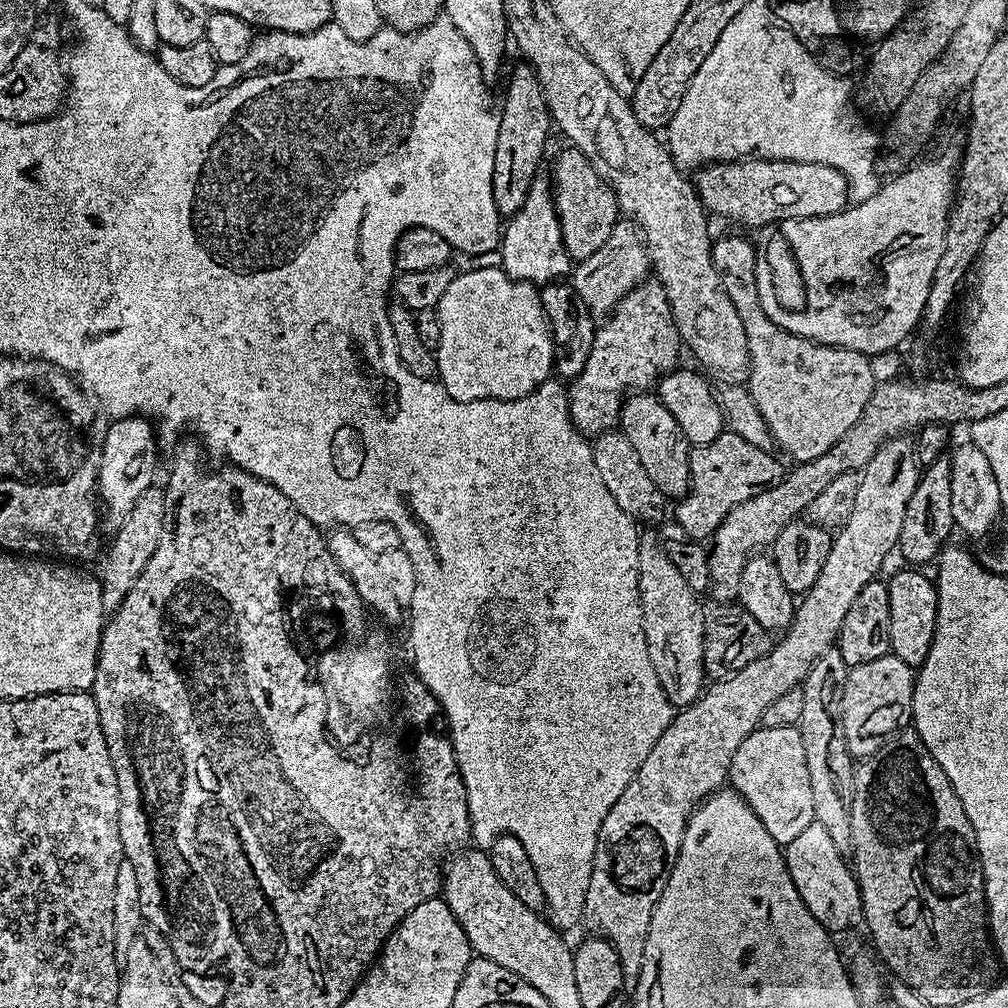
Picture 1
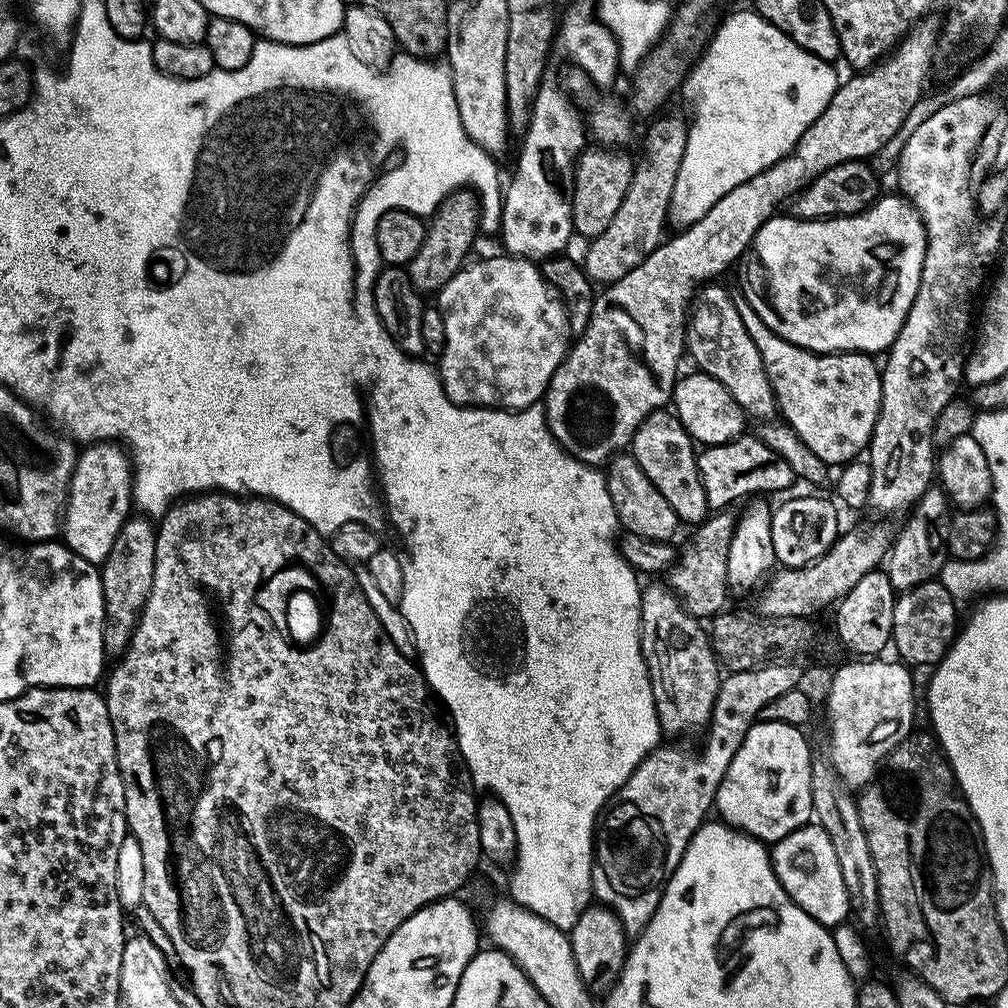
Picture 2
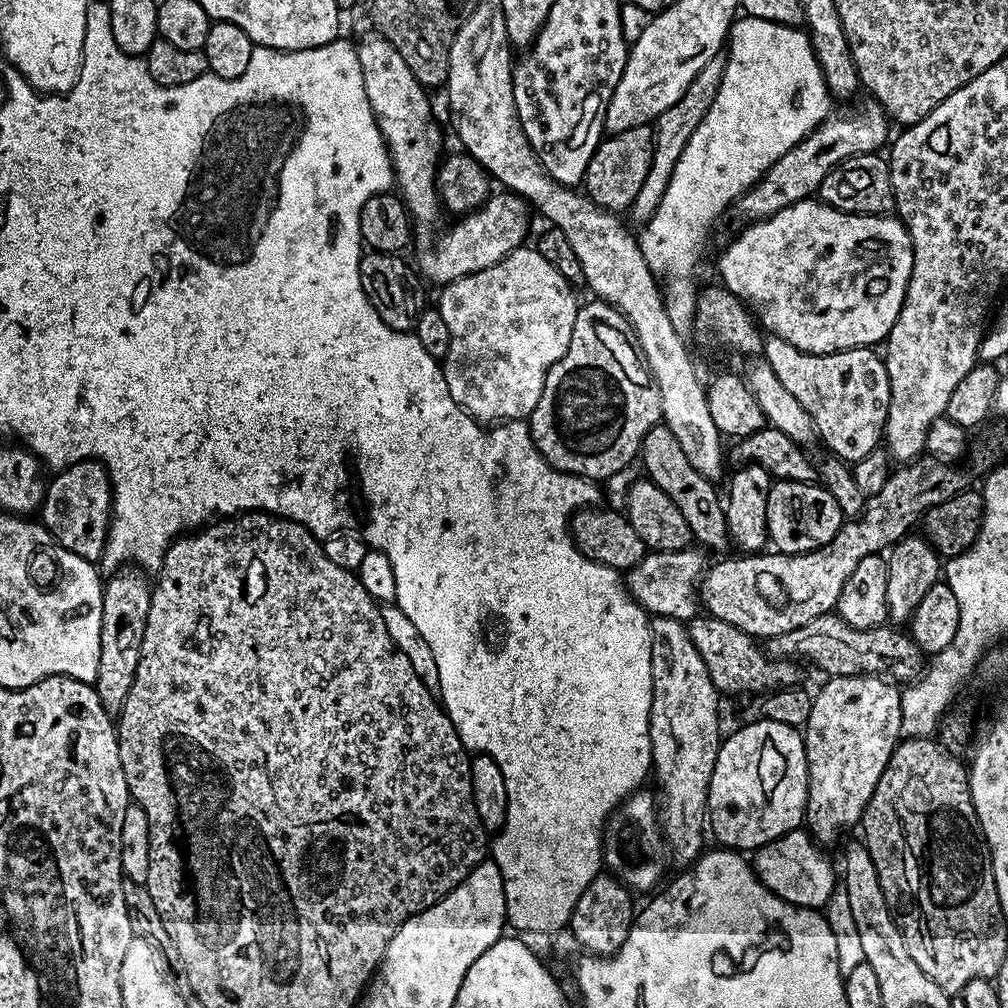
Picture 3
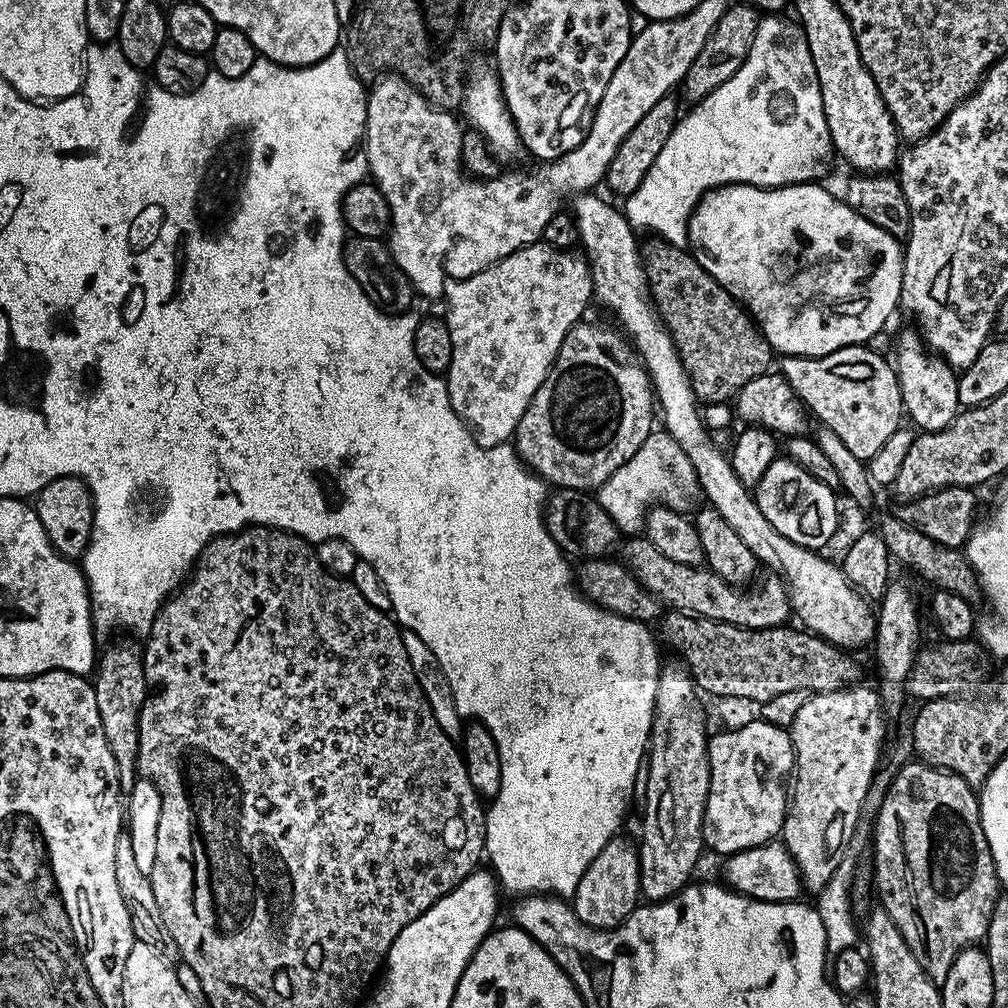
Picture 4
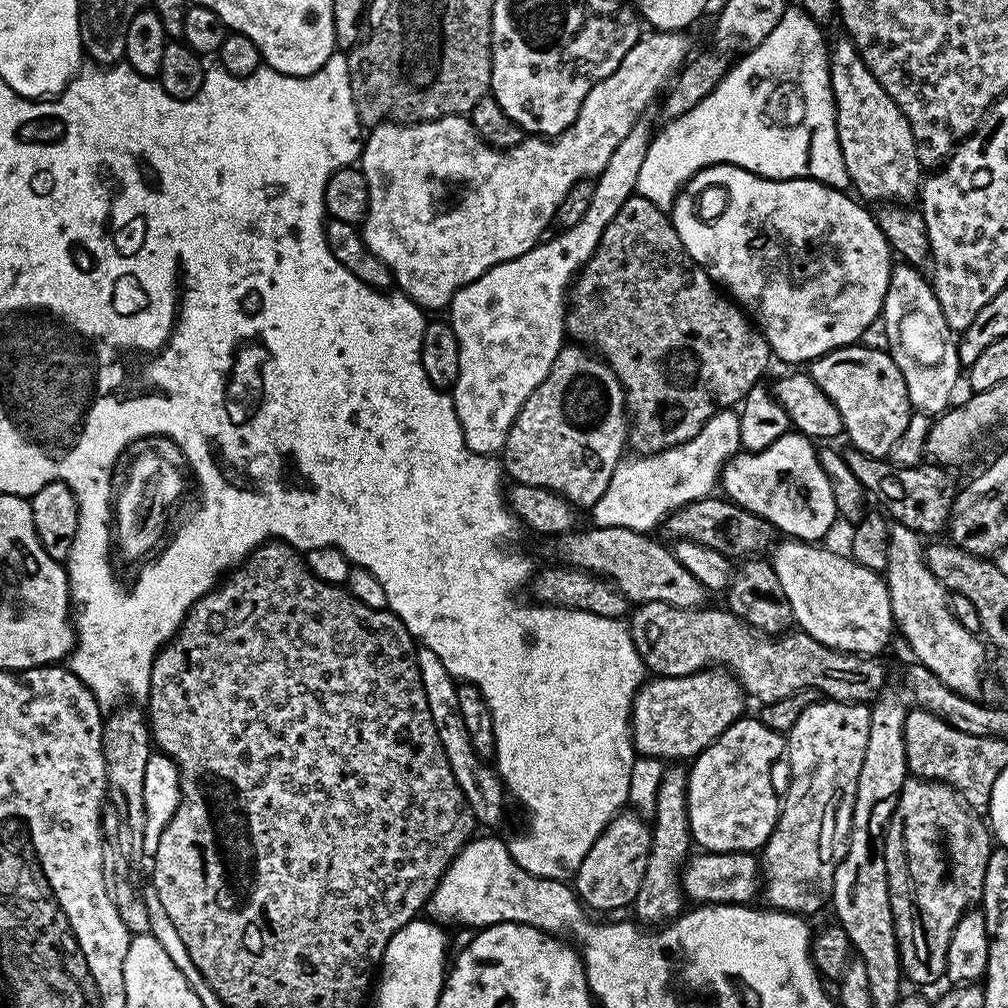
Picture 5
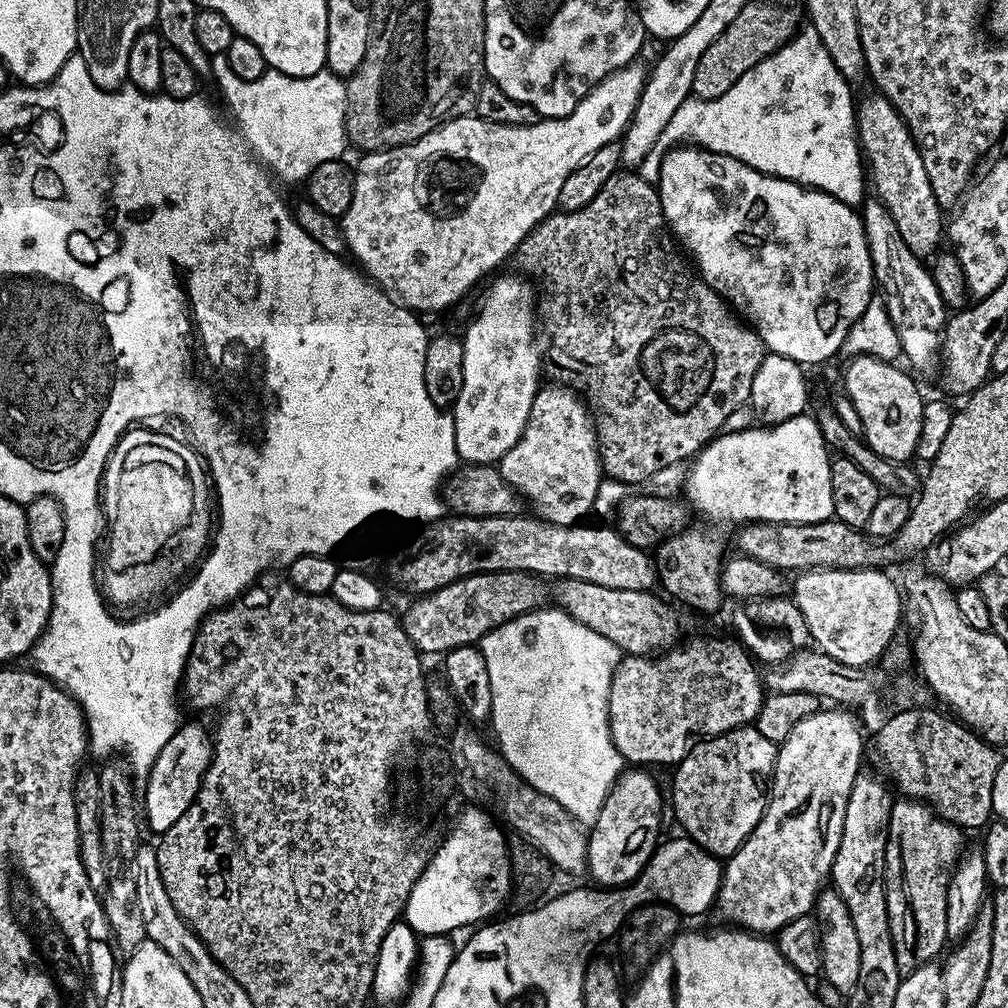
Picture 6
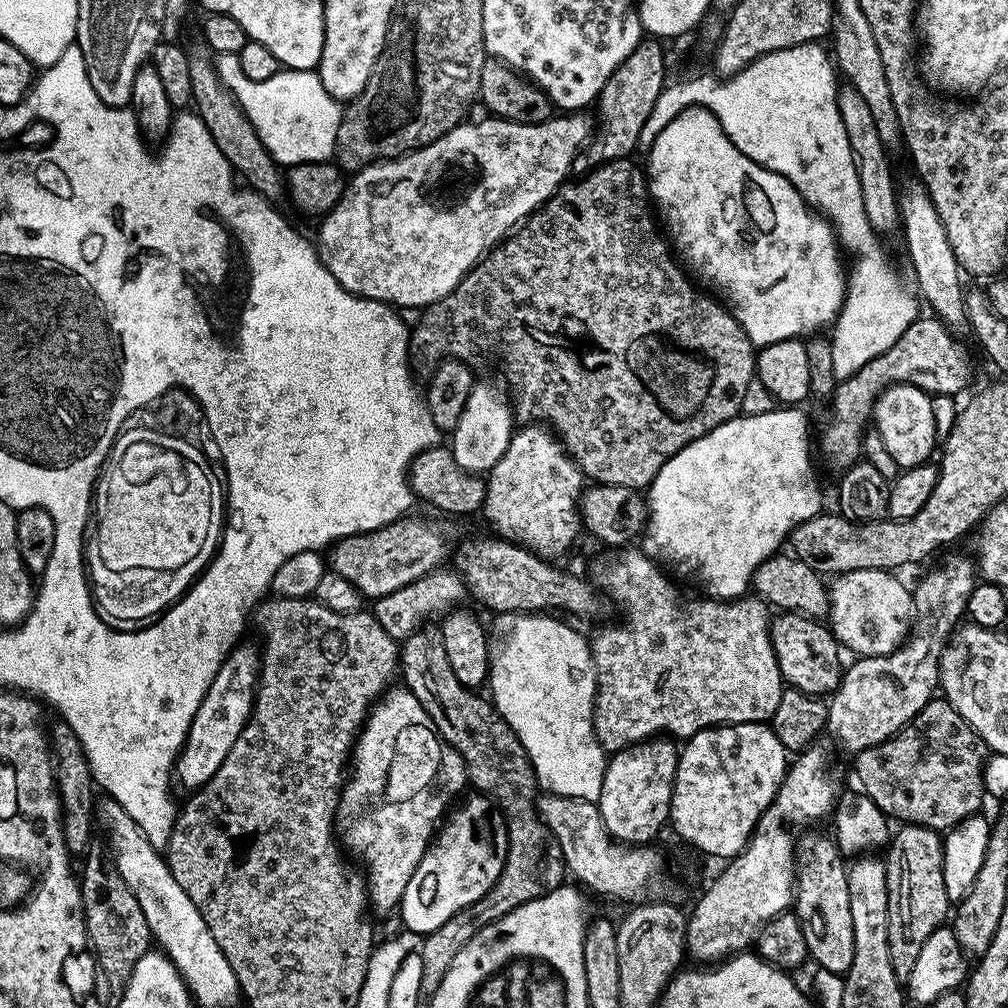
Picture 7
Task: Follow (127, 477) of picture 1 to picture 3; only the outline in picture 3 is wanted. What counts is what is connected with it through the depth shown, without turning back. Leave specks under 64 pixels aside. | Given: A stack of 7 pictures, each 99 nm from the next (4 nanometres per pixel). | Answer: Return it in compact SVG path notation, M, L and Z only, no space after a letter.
M79 460L77 464L59 469L53 476L56 477L47 481L44 502L38 509L44 529L63 548L78 554L78 558L99 561L108 541L108 526L112 523L112 483L108 469L99 460Z

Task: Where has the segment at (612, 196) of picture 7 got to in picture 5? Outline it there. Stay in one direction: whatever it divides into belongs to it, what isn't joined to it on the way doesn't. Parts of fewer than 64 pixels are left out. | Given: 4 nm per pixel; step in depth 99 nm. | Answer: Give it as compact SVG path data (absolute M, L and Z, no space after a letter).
M639 194L632 195L622 206L622 210L618 210L616 217L606 226L596 253L589 258L588 263L577 275L570 289L566 332L571 339L572 336L576 339L573 341L577 345L591 350L600 359L605 360L620 379L620 384L624 388L624 405L628 407L630 421L628 444L636 447L636 452L640 454L666 451L667 448L684 444L694 438L702 430L702 426L706 426L706 422L713 414L739 405L747 392L761 383L760 375L767 370L768 360L770 361L770 349L764 333L717 287L705 274L704 269L694 262L694 258L690 258L686 246L682 246L682 238L678 238L678 234L672 229L669 213L663 208L654 206L654 202L642 198Z

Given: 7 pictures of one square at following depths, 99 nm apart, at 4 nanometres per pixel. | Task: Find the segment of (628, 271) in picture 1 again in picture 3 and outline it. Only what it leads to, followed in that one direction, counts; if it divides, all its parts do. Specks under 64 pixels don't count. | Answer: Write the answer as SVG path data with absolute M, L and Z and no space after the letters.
M723 55L710 58L710 62L706 62L706 66L698 70L698 74L694 74L694 82L686 86L686 94L682 94L682 98L678 98L674 106L670 106L662 115L656 117L653 134L653 161L650 162L649 174L646 175L645 182L630 207L630 215L632 214L637 220L637 225L647 225L648 220L658 210L658 202L662 202L662 194L666 194L670 174L674 174L674 166L678 166L678 158L682 158L682 150L686 150L686 142L690 142L694 130L698 130L702 118L706 118L718 94L718 86L722 86L725 63Z

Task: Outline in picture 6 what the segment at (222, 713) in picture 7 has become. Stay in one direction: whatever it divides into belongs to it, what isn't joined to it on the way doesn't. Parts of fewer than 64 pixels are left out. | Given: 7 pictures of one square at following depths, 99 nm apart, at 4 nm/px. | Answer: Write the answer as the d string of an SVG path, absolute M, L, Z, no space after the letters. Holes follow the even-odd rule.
M181 723L176 732L162 746L154 766L148 771L142 788L142 812L146 817L146 828L155 834L162 834L186 814L186 810L194 802L194 798L200 789L200 783L204 772L212 761L213 737L200 724ZM148 815L148 816L147 816Z

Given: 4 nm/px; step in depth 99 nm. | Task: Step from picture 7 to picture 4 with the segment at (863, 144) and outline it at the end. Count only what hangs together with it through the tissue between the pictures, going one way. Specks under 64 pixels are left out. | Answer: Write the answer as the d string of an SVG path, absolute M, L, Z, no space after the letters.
M915 331L912 332L904 332L897 338L896 360L894 359L904 411L907 419L912 419L911 423L920 432L940 432L946 426L950 426L950 422L962 408L956 385L958 376L947 362L926 350L923 339Z

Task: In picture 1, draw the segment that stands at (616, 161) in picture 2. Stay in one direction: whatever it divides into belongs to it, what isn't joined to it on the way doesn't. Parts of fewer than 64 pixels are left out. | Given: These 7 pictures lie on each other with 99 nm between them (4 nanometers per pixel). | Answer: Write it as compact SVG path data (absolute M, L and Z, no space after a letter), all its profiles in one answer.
M567 145L560 154L553 201L569 259L579 262L594 254L606 242L618 223L620 211L612 189L594 172L589 160L576 147Z

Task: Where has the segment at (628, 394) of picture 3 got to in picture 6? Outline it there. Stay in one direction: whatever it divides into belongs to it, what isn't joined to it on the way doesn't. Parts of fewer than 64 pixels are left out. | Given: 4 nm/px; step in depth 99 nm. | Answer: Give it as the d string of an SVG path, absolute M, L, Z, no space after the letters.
M541 387L518 442L510 446L498 467L502 478L524 497L540 519L551 524L581 523L587 517L584 515L593 511L599 484L605 479L596 422L581 393L579 396L568 388Z

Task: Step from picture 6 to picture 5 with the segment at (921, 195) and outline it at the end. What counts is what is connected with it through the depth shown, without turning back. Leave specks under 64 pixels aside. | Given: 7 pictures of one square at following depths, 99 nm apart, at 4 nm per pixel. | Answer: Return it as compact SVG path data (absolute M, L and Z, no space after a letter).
M841 38L830 48L828 61L830 82L832 83L832 97L836 103L836 129L838 142L842 146L842 158L846 162L848 179L851 187L856 187L855 195L861 201L876 200L875 202L912 202L917 199L922 183L922 165L916 153L914 134L910 130L908 120L898 110L898 106L882 90L878 78L870 74L870 70L856 53L856 46L851 40Z

